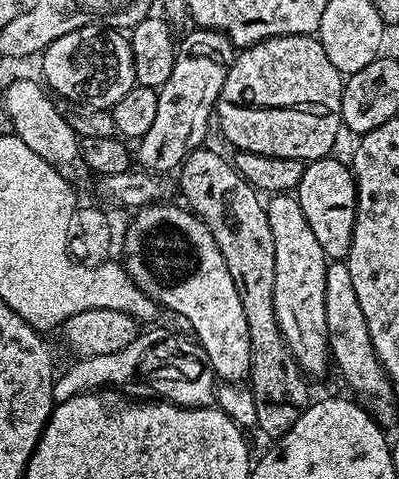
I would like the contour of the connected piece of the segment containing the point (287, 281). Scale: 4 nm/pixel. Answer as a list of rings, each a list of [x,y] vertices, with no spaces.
[[[280,193],[272,196],[265,206],[273,233],[273,246],[276,247],[273,311],[277,327],[287,350],[304,374],[319,377],[329,366],[331,355],[325,325],[325,271],[329,258],[323,254],[321,243],[317,243],[313,236],[298,196]]]

